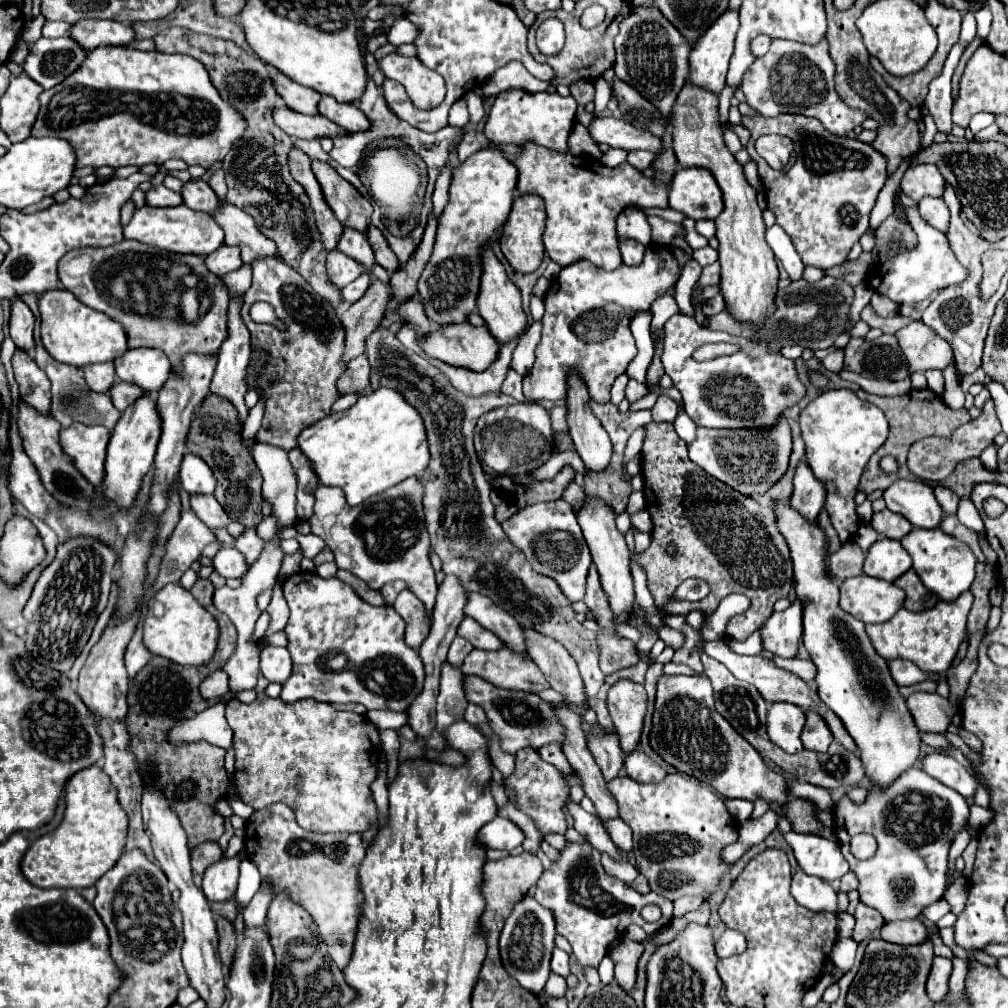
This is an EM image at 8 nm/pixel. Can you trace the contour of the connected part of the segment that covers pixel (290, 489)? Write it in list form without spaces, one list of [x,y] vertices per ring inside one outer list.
[[[256,443],[252,449],[256,467],[262,473],[262,497],[270,503],[272,517],[278,519],[280,527],[296,525],[296,475],[288,461],[288,453],[278,447],[264,447]]]

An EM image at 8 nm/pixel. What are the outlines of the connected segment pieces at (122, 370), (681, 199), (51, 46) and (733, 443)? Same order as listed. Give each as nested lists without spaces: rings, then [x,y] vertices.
[[[140,347],[128,349],[114,359],[116,375],[120,381],[134,383],[144,391],[158,391],[172,371],[172,363],[160,349]]]
[[[680,169],[672,177],[670,207],[692,219],[716,219],[722,211],[722,193],[708,169]]]
[[[70,35],[56,39],[40,37],[30,47],[30,53],[24,61],[24,71],[44,89],[52,89],[72,75],[72,71],[84,63],[86,55],[88,51],[80,47],[80,43]]]
[[[782,415],[770,429],[704,429],[698,427],[696,441],[690,445],[690,459],[706,473],[744,495],[766,493],[788,469],[792,453],[790,427]]]

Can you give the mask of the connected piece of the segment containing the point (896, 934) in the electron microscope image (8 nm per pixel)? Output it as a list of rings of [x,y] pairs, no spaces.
[[[918,919],[908,921],[892,921],[882,927],[882,939],[896,945],[916,945],[928,939],[926,927]]]

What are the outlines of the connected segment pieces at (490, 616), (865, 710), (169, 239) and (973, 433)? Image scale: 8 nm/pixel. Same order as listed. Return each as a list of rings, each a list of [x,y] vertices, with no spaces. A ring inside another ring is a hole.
[[[468,593],[464,613],[476,619],[480,625],[488,627],[492,633],[500,635],[500,639],[504,639],[504,643],[508,643],[512,651],[526,651],[518,621],[512,619],[512,615],[508,615],[502,607],[492,603],[492,599],[488,599],[486,595]]]
[[[778,505],[776,521],[790,547],[796,595],[804,601],[804,645],[818,667],[816,691],[856,741],[870,785],[884,791],[920,759],[920,731],[890,675],[888,661],[874,651],[864,623],[838,605],[838,583],[828,575],[824,531],[800,519],[790,505]]]
[[[144,205],[144,207],[136,209],[132,221],[124,227],[124,237],[164,249],[164,251],[172,251],[172,253],[192,253],[192,255],[204,257],[222,245],[224,231],[220,229],[220,225],[214,221],[212,215],[194,211],[184,205],[178,205],[178,207]]]
[[[988,401],[982,409],[982,415],[962,427],[958,427],[952,437],[926,437],[916,441],[910,451],[908,451],[908,469],[918,477],[918,479],[930,479],[930,481],[944,481],[958,463],[962,463],[964,459],[972,459],[978,457],[992,441],[994,437],[1000,433],[1000,421],[996,419],[994,413],[994,403]]]

